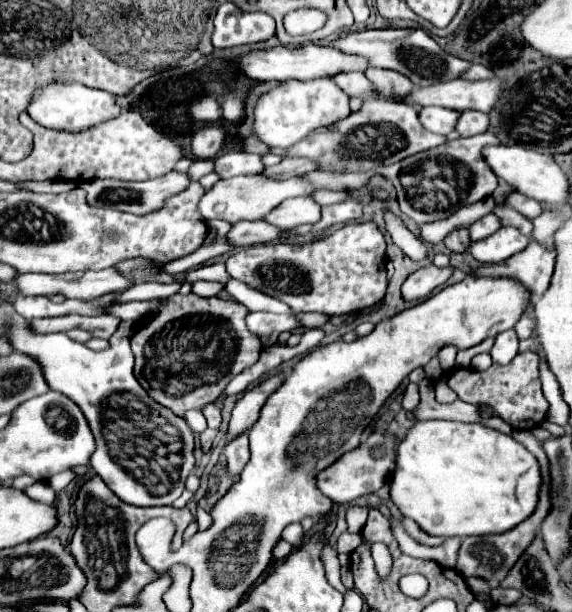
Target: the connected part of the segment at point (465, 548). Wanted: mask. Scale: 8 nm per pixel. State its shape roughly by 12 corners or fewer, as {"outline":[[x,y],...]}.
{"outline":[[547,487],[513,531],[463,537],[455,569],[499,583],[549,511]]}

